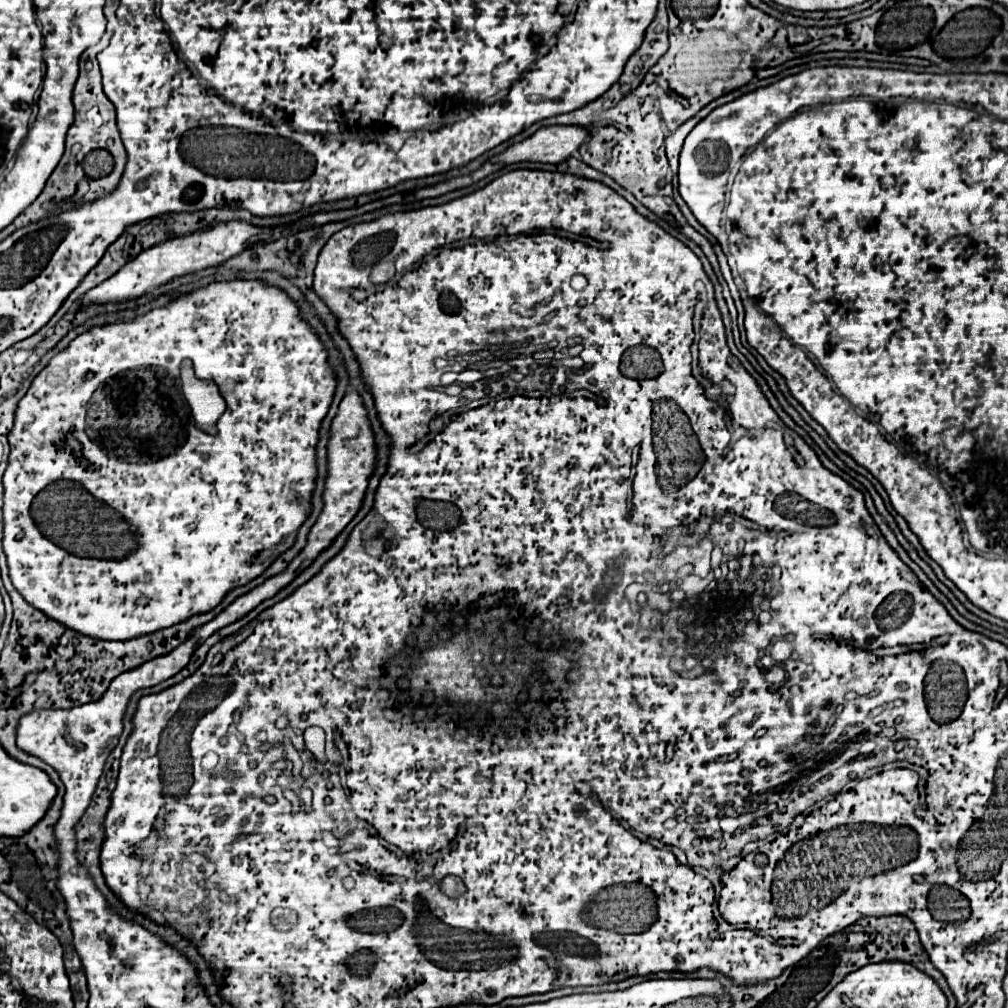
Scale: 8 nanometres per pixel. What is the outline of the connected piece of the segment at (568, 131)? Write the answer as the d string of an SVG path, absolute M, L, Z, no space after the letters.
M550 125L550 127L540 127L534 135L528 139L510 145L506 151L494 155L488 163L492 165L512 165L512 163L522 163L522 161L538 161L538 163L562 163L568 157L572 157L578 151L578 145L582 145L588 139L588 131L584 127L568 127L568 125Z

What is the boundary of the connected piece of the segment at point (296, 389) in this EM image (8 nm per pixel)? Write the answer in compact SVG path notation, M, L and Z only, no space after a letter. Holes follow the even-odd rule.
M234 279L212 283L184 293L168 305L136 319L96 325L78 335L34 377L30 389L18 403L14 433L12 437L8 435L10 459L4 471L4 551L12 585L46 617L76 633L104 641L128 641L186 621L192 615L212 611L228 591L262 575L274 559L294 545L300 525L312 510L310 500L318 475L318 431L330 409L334 391L336 373L328 365L328 351L318 333L304 321L300 307L286 291L262 281ZM184 359L192 359L196 377L214 381L226 399L226 411L218 419L216 435L196 429L192 415L180 411L182 399L174 399L174 393L180 391L180 363ZM124 373L128 375L132 405L122 391L100 387L108 379ZM134 405L138 415L148 415L150 421L140 423L138 415L134 415ZM34 407L36 411L40 407L68 407L70 415L60 415L56 431L48 431L44 429L44 421L38 425L38 415L36 425L30 423L30 409ZM266 447L276 447L276 459L292 459L292 463L276 463L276 459L268 463ZM58 479L70 479L74 491L42 491L50 481Z

